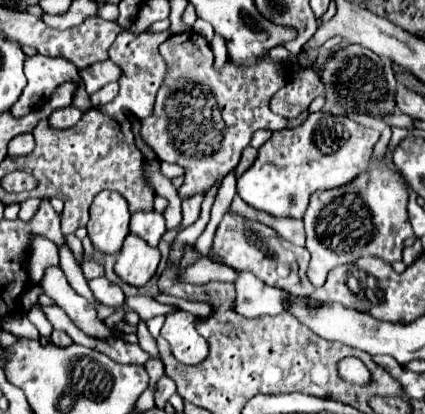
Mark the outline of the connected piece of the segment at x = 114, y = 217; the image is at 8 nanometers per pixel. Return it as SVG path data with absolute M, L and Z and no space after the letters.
M100 192L90 206L88 236L94 250L102 254L118 254L128 234L130 212L126 200L118 192Z

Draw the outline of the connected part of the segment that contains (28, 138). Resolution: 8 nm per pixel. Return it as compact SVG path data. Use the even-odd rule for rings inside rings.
M20 134L20 136L12 138L12 142L8 144L10 156L26 156L32 150L34 150L34 136L32 134Z

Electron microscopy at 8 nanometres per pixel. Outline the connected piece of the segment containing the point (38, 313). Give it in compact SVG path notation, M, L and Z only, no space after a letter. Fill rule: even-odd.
M34 304L34 306L28 310L28 320L38 328L40 336L44 336L46 340L50 340L52 324L50 324L50 320L46 318L46 314L44 314L44 310L42 310L40 304Z

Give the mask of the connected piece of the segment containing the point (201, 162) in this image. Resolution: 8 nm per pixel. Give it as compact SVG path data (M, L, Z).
M186 32L178 36L170 36L168 42L162 44L162 58L168 62L168 76L164 78L162 88L158 90L156 104L152 116L142 120L142 140L148 148L156 152L156 156L164 162L174 162L184 168L186 180L182 184L182 190L192 188L196 192L208 192L208 188L216 182L216 178L226 176L232 168L236 168L242 150L250 144L252 134L260 128L268 130L282 130L288 126L298 126L306 120L308 112L300 116L300 120L284 120L276 116L270 110L270 98L276 90L280 90L286 80L280 76L270 60L270 56L264 56L256 68L232 68L232 64L224 64L222 72L214 72L212 68L212 50L204 36L196 32Z

